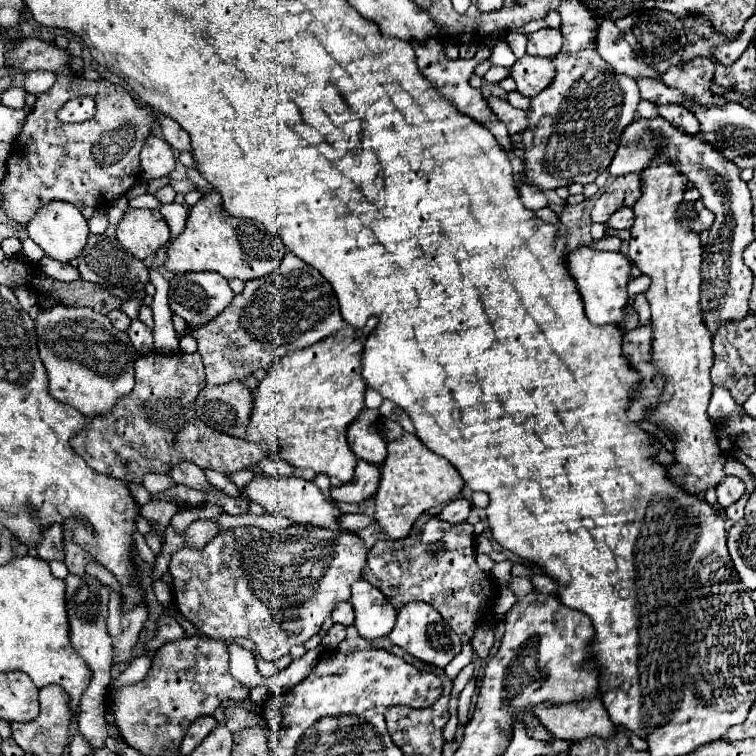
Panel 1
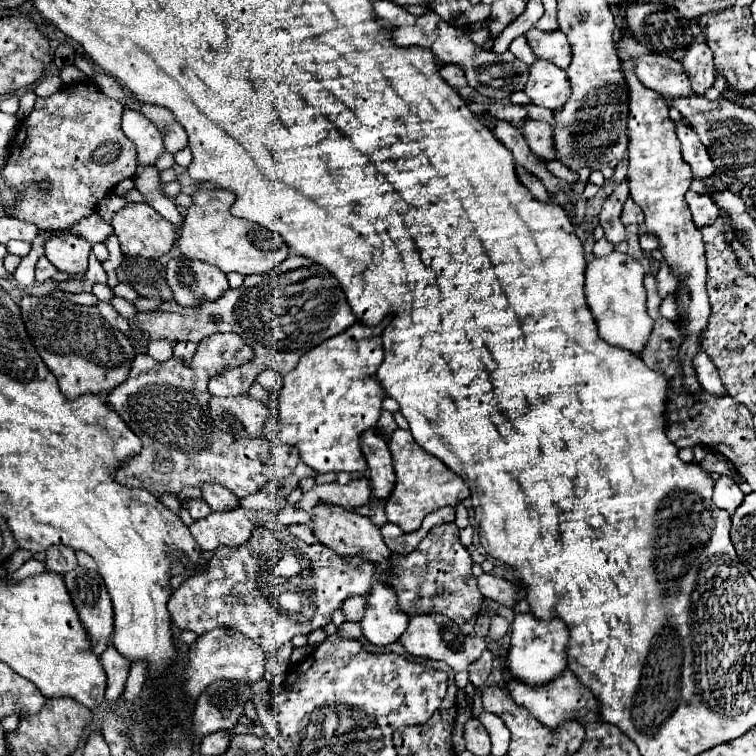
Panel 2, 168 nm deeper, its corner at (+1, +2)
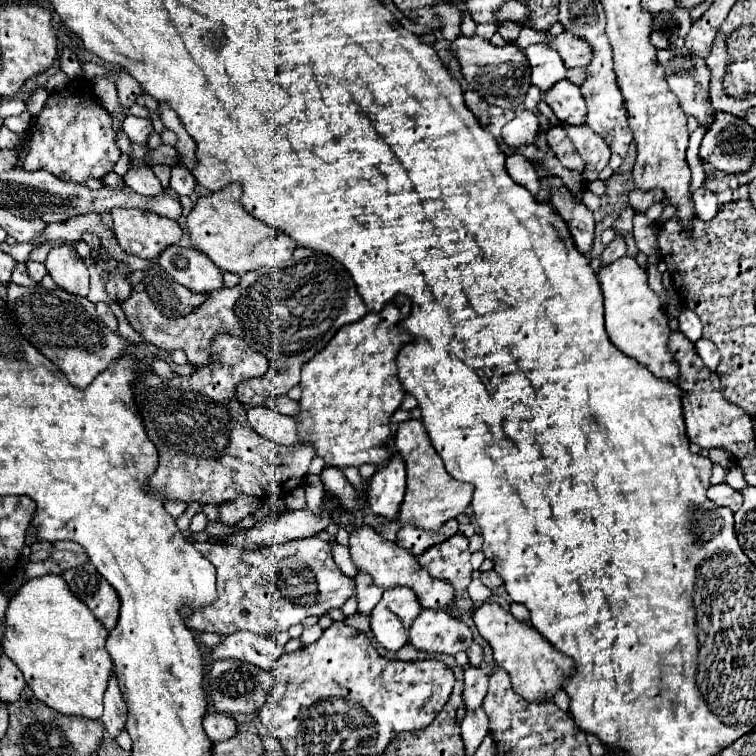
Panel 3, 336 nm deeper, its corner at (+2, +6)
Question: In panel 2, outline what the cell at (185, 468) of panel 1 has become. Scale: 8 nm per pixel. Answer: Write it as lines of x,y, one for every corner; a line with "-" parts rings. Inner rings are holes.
204,484
204,486
202,486
202,494
204,494
206,504
208,504
214,512
228,512
228,510
240,508
240,506
238,506
240,500
238,500
230,490
222,488
220,484

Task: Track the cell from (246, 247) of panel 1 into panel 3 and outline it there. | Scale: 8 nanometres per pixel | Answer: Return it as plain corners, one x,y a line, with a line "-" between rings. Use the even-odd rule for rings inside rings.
229,184
223,190
205,194
197,200
197,204
187,216
191,246
207,254
217,268
235,272
239,276
243,276
249,270
271,268
287,262
293,256
297,244
281,230
249,216
239,204
239,196
241,196
241,186

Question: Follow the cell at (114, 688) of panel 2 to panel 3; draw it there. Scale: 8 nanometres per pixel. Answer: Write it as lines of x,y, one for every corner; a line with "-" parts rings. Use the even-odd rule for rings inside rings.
115,672
109,678
109,688
105,692
105,714
101,716
101,720
103,720
109,736
113,736
113,738
117,738
119,730
125,726
125,720
127,720
127,706
125,706
123,694
119,690

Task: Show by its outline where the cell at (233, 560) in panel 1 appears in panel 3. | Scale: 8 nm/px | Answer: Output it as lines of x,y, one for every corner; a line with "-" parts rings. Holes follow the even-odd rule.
301,538
289,540
279,546
259,546
259,548
237,548
229,542
195,542
197,550
209,558
217,568
217,600
201,610
181,608
183,622
187,628
217,632
221,636
233,634
237,630
251,630
259,636
277,636
289,626
303,622
309,616
323,616
331,608
341,608
355,592
355,580
345,576
331,558
331,548
321,538

